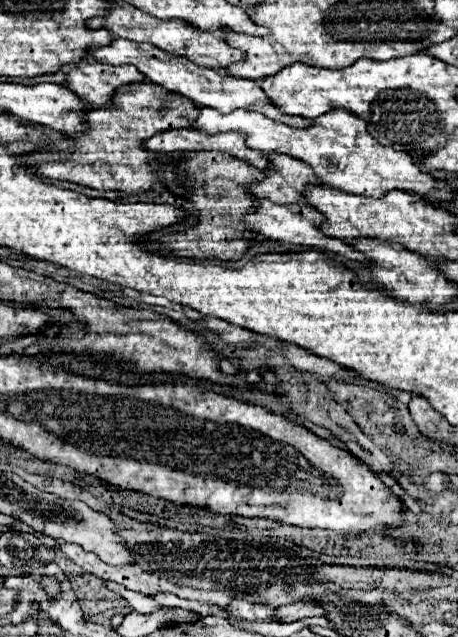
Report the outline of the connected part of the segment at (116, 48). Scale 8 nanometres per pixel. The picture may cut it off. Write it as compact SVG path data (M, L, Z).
M115 39L107 47L91 49L89 55L95 57L97 61L107 63L107 65L135 65L151 83L157 83L157 85L161 85L161 87L165 87L173 93L181 93L181 95L189 97L193 103L203 105L203 107L211 107L219 113L231 113L235 109L247 109L247 111L259 111L273 121L287 123L289 127L311 127L313 125L313 121L309 121L309 119L291 117L291 115L281 113L277 107L273 107L271 99L263 93L263 89L259 87L257 81L237 79L237 77L231 77L231 75L221 75L213 69L197 67L195 63L179 59L177 55L165 55L165 51L153 47L151 43L135 43L135 41L129 41L129 39Z

